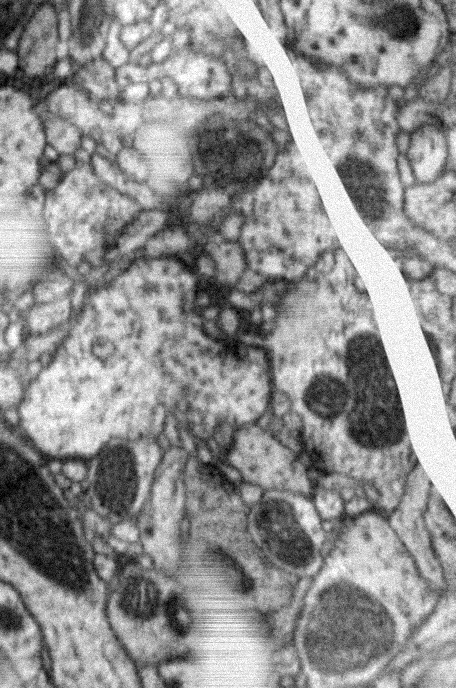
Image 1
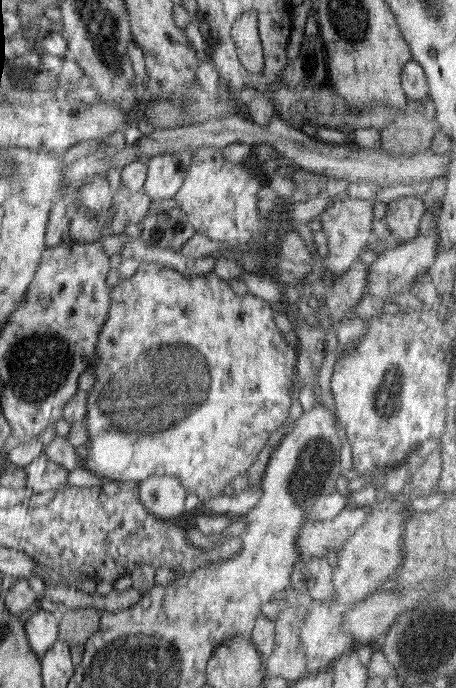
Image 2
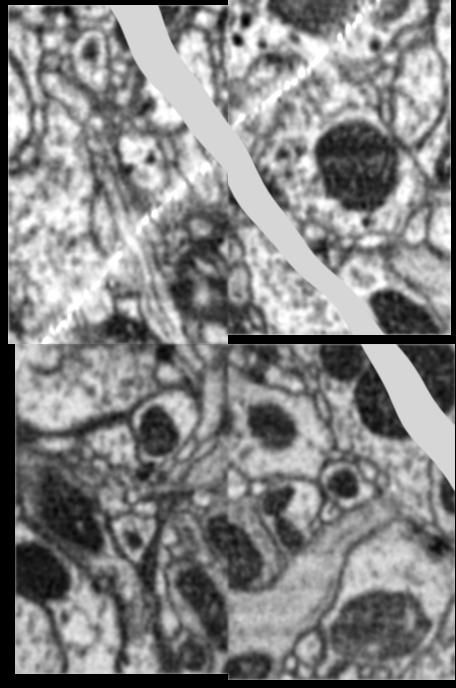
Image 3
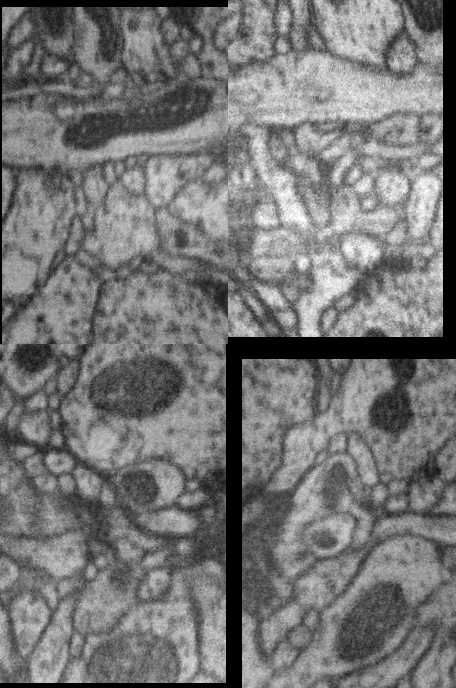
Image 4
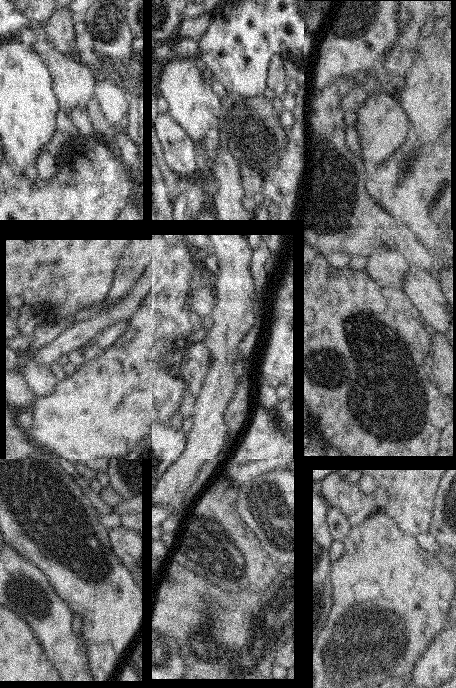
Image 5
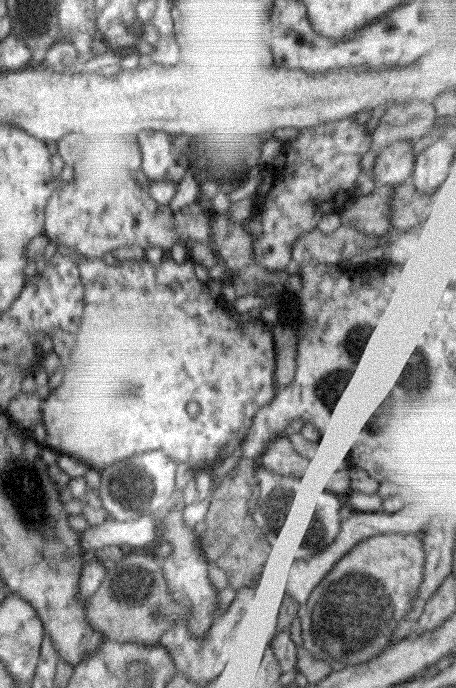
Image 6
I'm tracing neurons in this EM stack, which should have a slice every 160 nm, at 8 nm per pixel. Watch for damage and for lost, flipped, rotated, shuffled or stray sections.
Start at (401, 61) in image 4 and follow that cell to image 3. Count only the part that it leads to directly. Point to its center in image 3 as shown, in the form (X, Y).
(329, 2)

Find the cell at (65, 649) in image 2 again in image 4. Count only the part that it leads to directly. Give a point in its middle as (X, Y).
(47, 665)

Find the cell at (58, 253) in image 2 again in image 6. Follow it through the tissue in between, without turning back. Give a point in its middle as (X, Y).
(55, 299)

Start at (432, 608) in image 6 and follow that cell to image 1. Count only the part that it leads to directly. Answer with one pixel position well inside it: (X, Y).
(408, 523)

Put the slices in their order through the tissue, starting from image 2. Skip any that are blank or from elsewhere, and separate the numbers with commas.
2, 4, 6, 1, 5, 3

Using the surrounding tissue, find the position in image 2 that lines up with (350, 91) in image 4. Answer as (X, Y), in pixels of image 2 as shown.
(359, 103)

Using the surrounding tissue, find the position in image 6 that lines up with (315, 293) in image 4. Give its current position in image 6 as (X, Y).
(308, 294)

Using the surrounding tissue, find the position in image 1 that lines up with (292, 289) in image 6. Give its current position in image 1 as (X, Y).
(307, 300)

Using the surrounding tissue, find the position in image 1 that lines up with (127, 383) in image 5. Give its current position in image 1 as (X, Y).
(94, 368)

